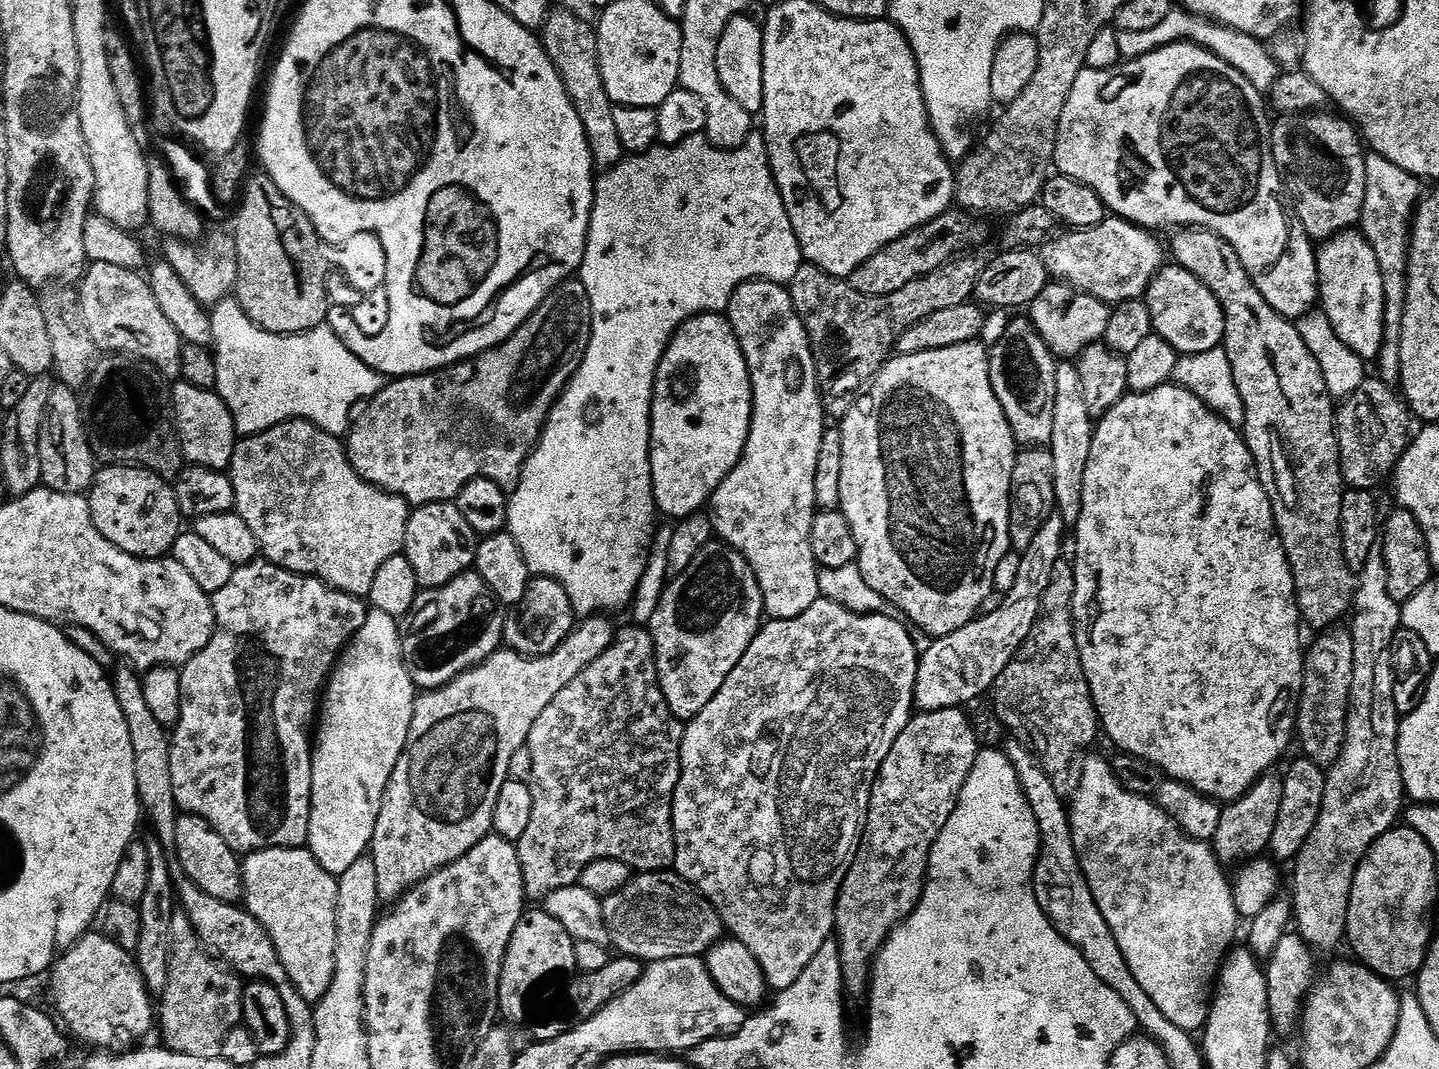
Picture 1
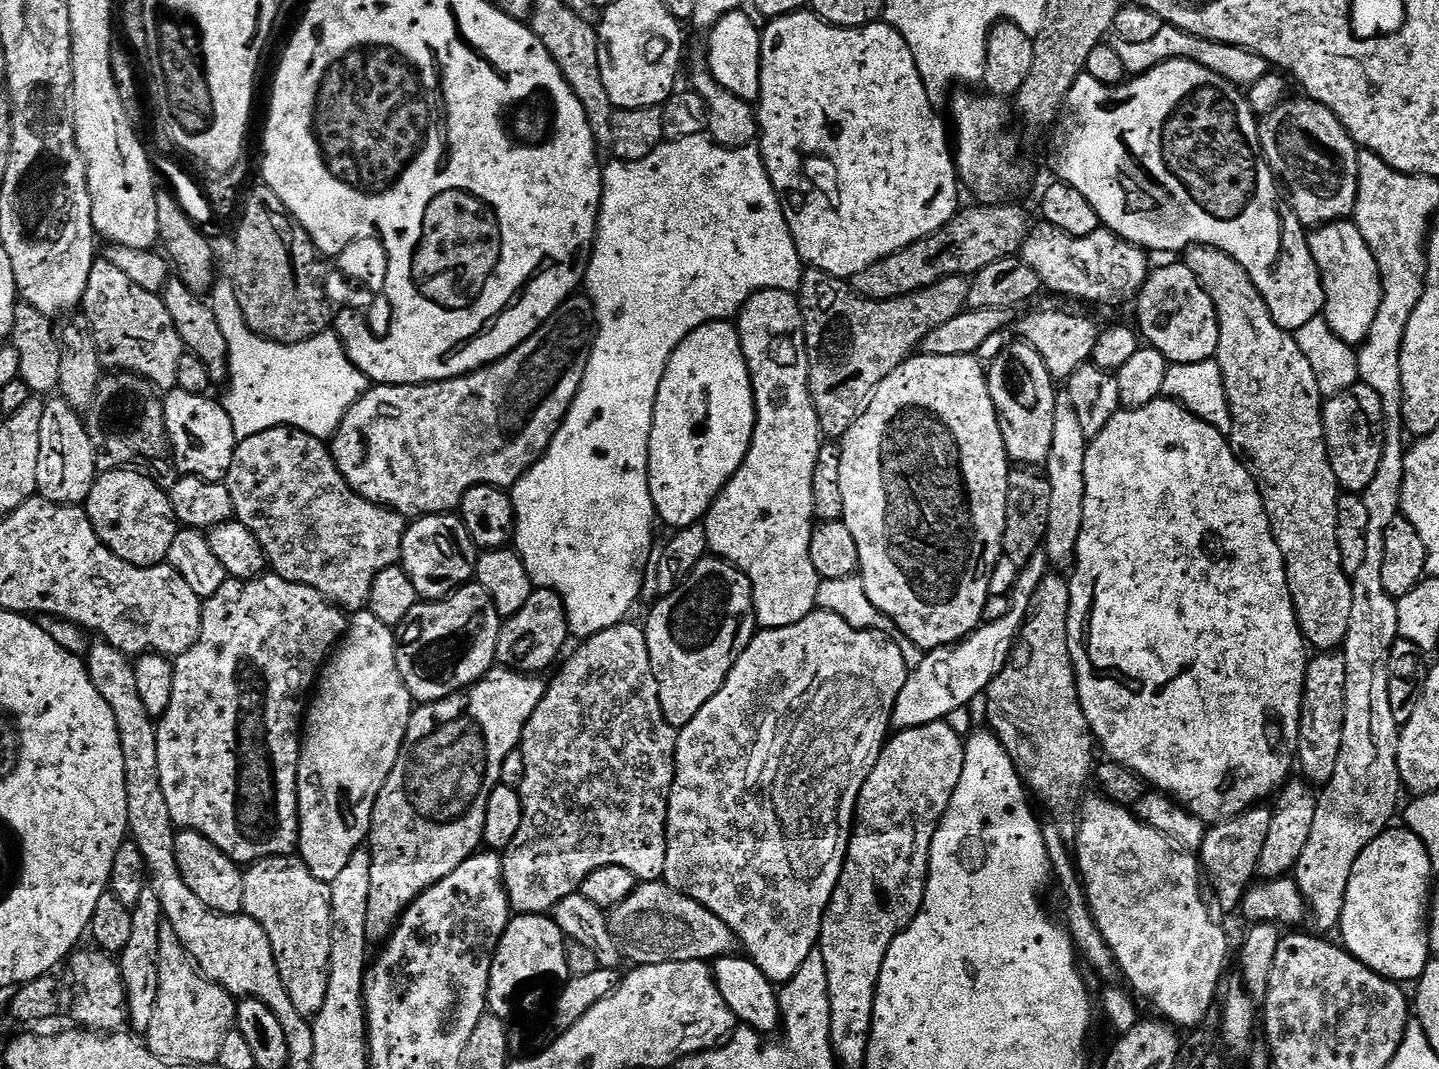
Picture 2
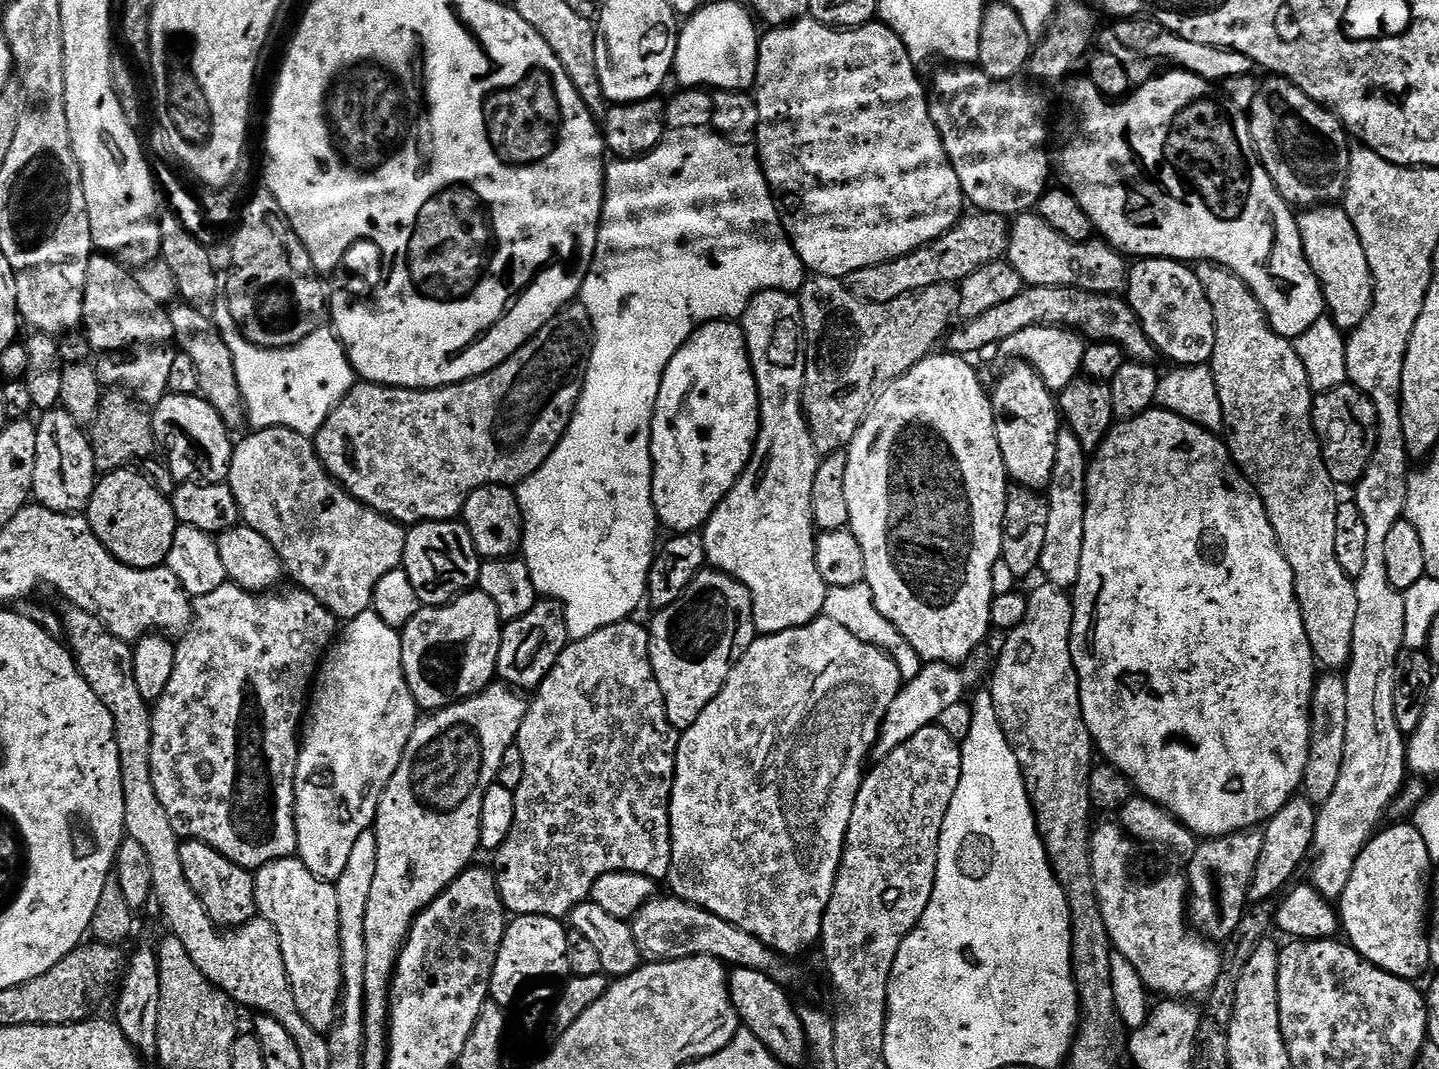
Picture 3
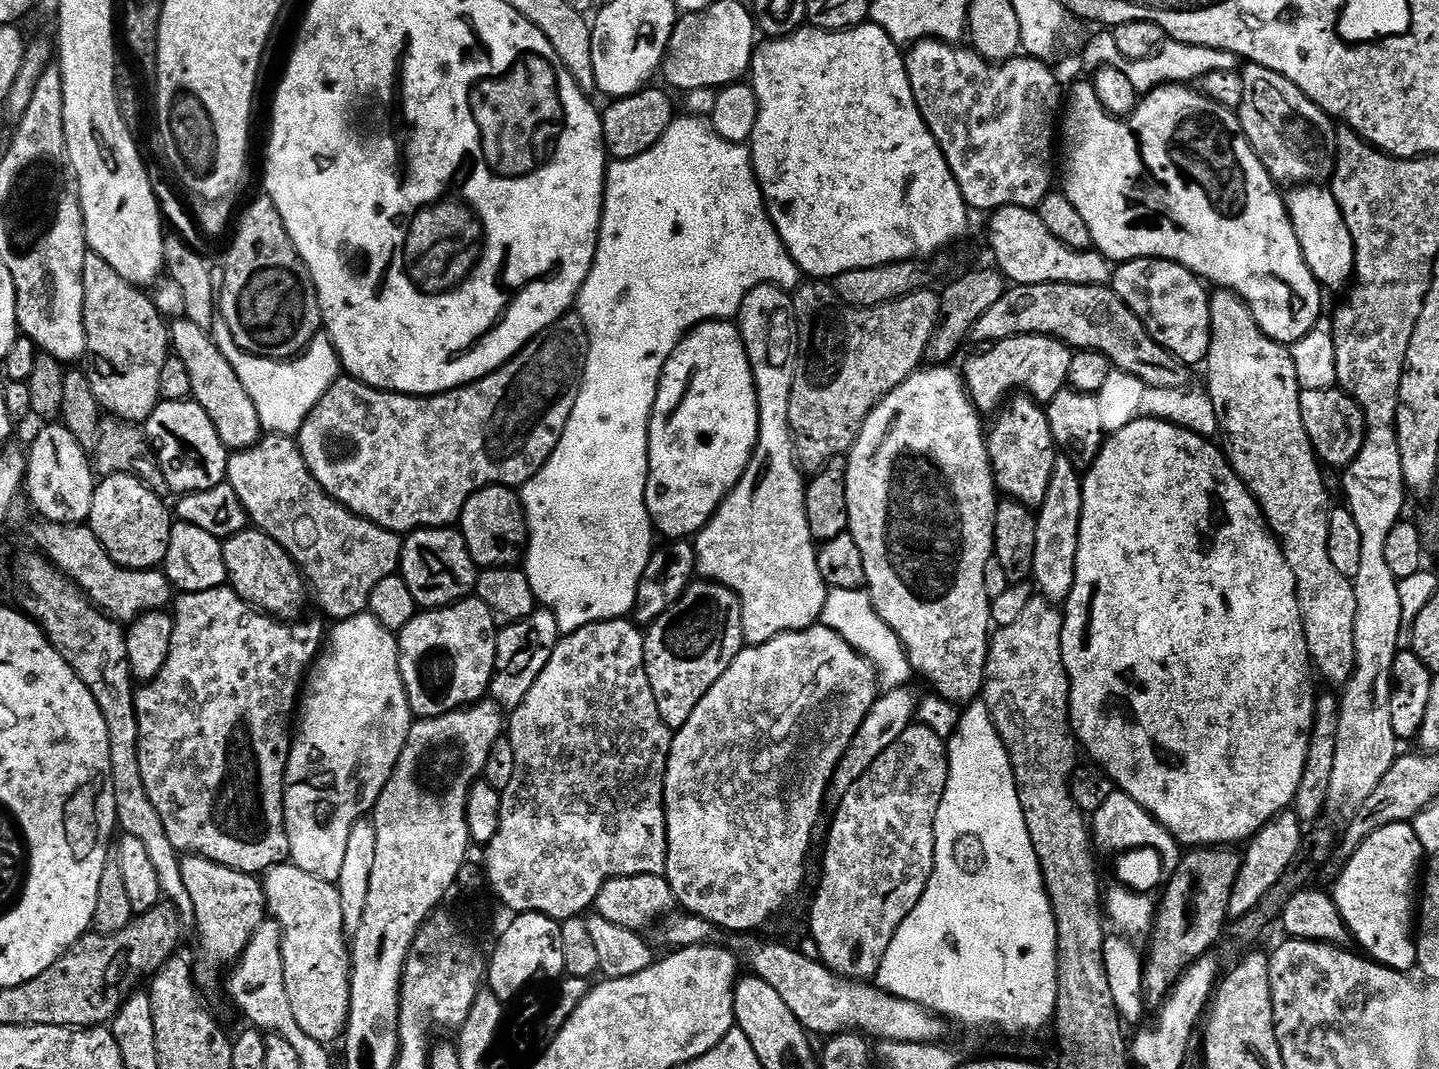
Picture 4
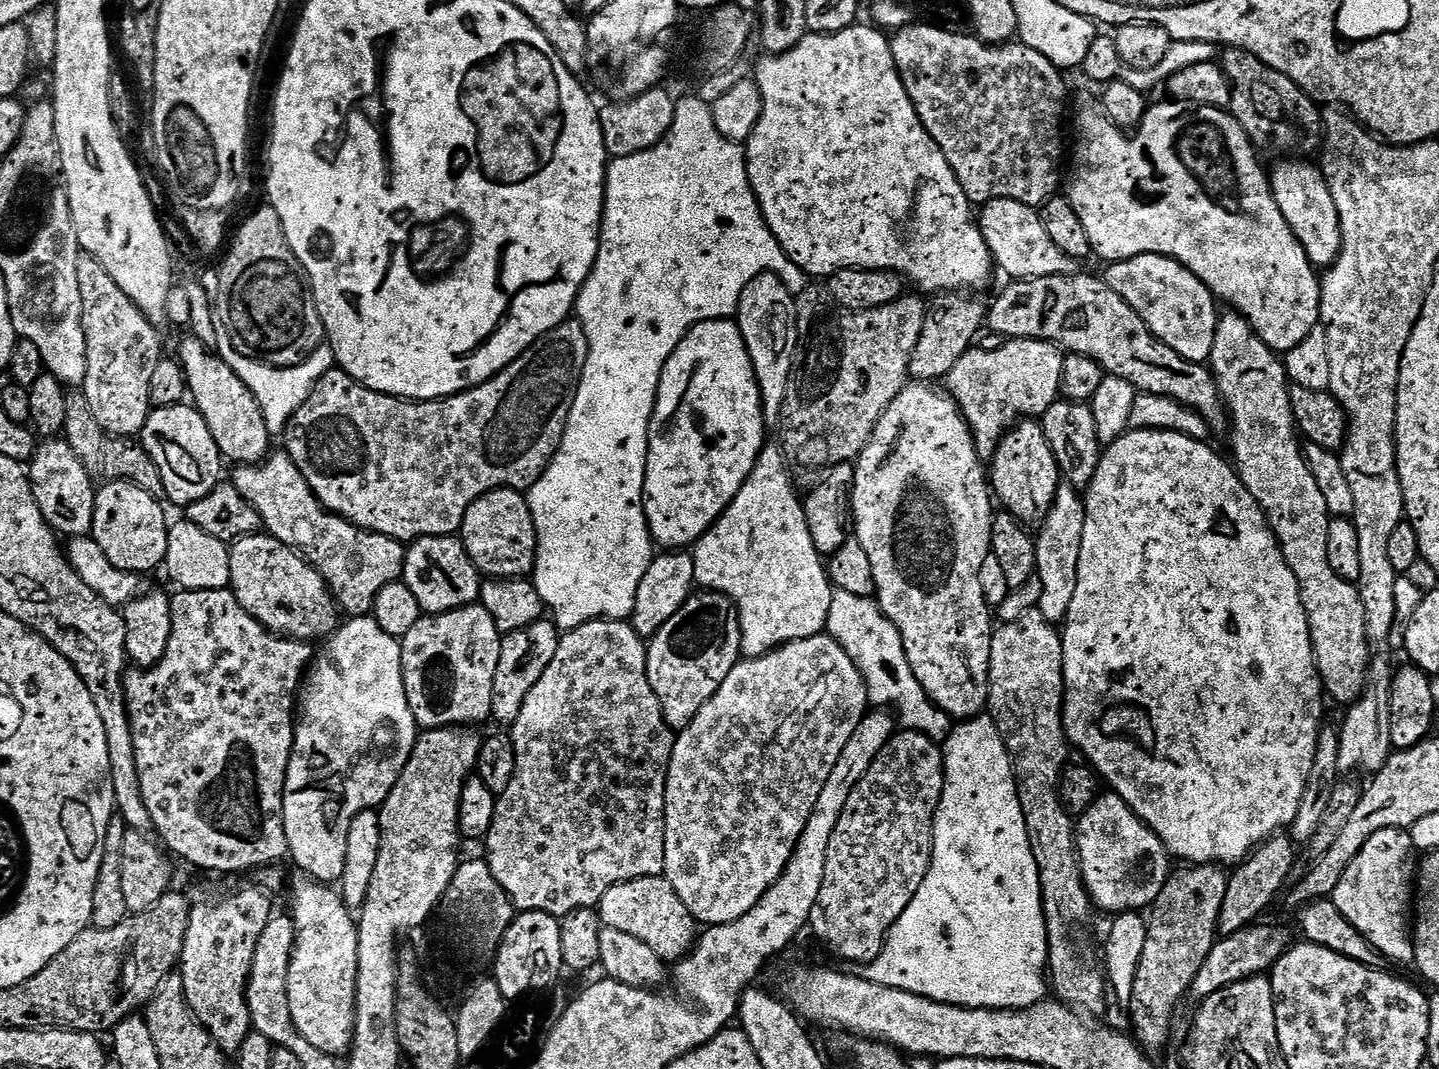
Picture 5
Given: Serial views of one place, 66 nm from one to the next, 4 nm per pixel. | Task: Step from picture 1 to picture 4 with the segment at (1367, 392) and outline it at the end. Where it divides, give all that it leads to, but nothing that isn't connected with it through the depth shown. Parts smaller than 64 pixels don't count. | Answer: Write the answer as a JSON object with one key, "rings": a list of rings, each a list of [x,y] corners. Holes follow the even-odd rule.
{"rings":[[[1337,386],[1326,390],[1303,389],[1300,396],[1303,421],[1306,432],[1316,450],[1317,456],[1329,469],[1347,470],[1358,458],[1364,437],[1368,434],[1368,420],[1358,401],[1343,388]],[[1329,464],[1329,465],[1328,465]]]}

